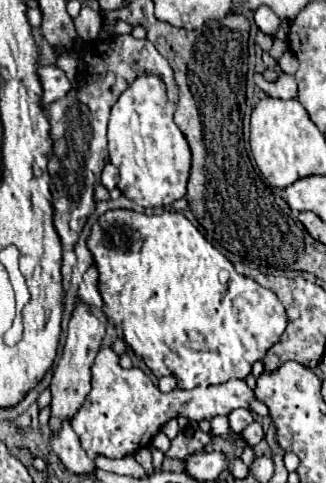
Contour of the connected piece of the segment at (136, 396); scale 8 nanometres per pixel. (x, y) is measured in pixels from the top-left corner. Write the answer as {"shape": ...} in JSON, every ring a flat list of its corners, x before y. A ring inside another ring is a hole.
{"shape":[[100,348,92,366,92,390,70,422,90,458,96,454,122,458,126,454,134,454,140,448,146,448,154,434,178,414,200,422,218,414,228,416,236,408,250,408,252,400,254,390,250,390,244,380,232,380,226,384,194,390,176,388,170,394,162,394,140,368,124,370,118,364,118,354,114,354,112,348]]}

